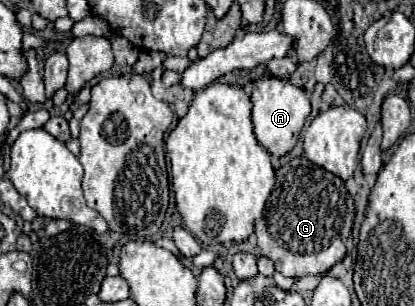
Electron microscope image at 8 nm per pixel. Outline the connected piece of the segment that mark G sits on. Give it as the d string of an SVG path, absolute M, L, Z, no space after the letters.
M298 156L276 170L276 184L266 202L264 216L254 224L256 246L262 256L270 258L276 270L288 278L326 274L346 254L340 228L348 214L348 190L344 182Z

